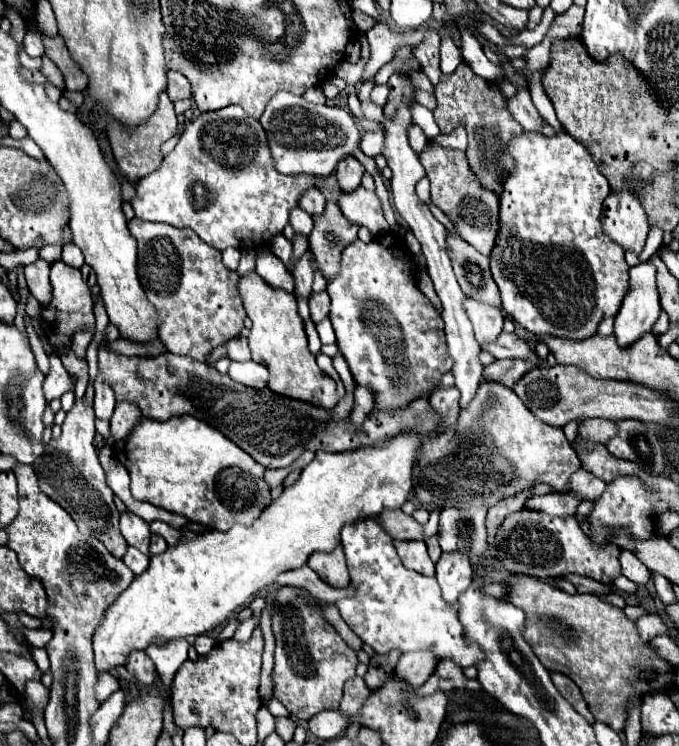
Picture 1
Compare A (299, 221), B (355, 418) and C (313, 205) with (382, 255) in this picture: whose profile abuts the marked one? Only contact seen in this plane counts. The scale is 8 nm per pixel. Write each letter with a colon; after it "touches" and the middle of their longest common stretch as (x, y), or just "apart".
A: apart
B: touches (371, 390)
C: apart

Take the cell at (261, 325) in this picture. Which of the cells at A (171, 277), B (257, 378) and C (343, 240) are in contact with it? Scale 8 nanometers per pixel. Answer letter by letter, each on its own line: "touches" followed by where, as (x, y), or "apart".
A: touches (241, 297)
B: touches (266, 369)
C: apart

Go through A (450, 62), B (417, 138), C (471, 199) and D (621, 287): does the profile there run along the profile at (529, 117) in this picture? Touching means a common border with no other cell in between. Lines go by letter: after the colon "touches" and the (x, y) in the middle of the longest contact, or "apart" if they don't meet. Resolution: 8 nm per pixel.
A: apart
B: apart
C: apart
D: touches (532, 131)

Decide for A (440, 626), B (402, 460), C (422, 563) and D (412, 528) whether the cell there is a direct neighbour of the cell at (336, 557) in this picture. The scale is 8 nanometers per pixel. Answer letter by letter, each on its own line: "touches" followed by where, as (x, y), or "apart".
A: touches (346, 563)
B: touches (322, 551)
C: apart
D: apart

